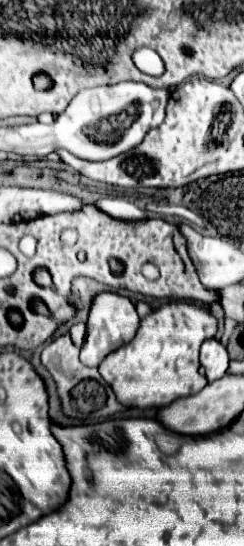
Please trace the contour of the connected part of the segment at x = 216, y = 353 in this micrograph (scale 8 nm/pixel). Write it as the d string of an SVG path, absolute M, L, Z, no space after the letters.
M215 338L205 340L202 343L199 360L201 365L204 365L204 369L206 369L208 381L216 381L228 371L228 351Z

